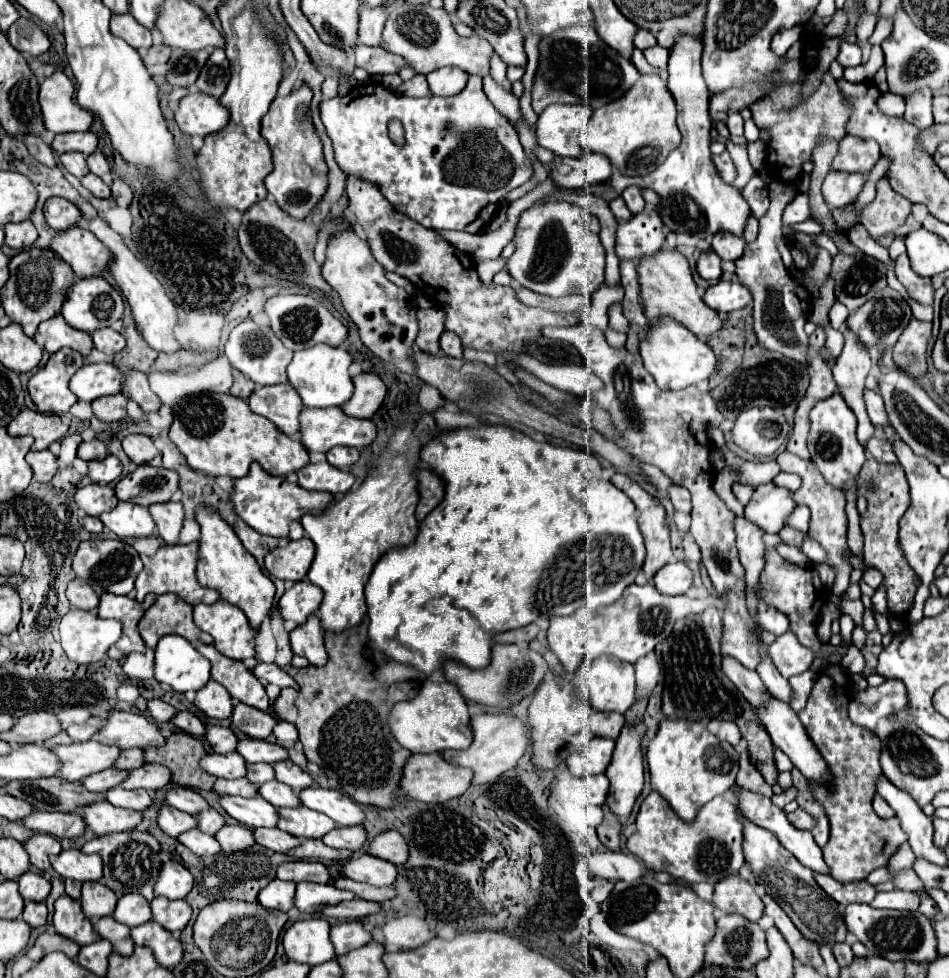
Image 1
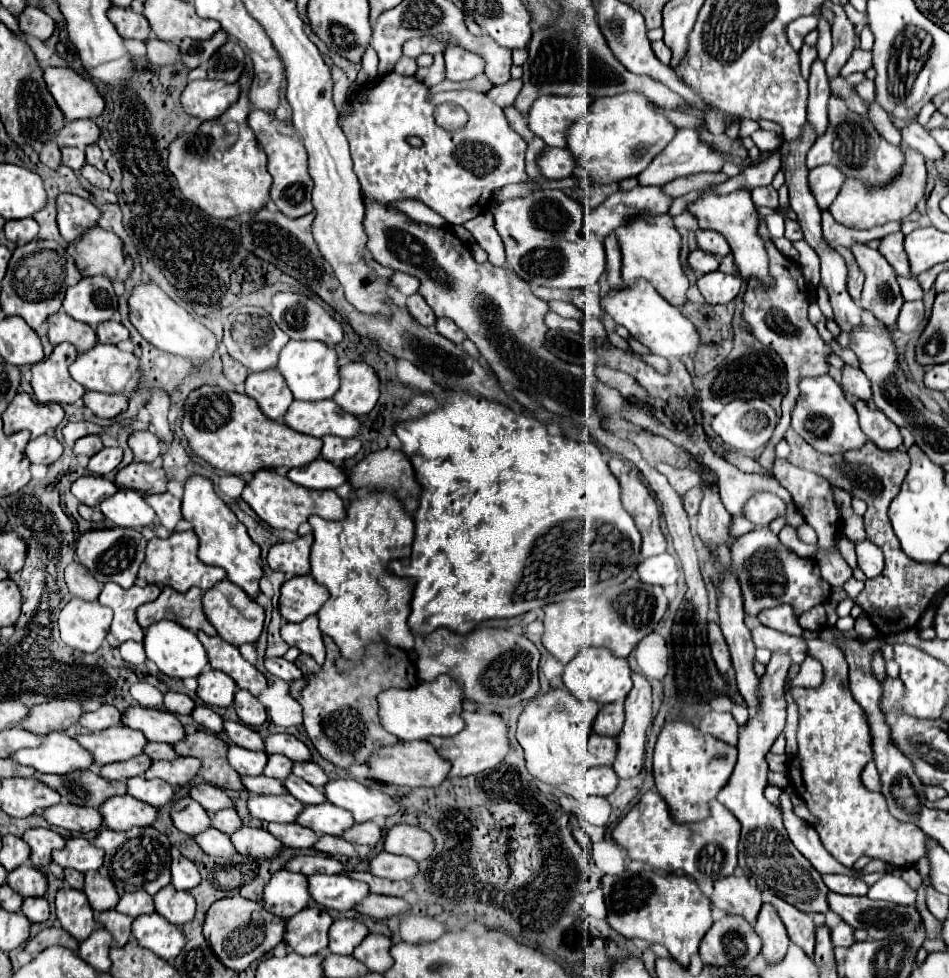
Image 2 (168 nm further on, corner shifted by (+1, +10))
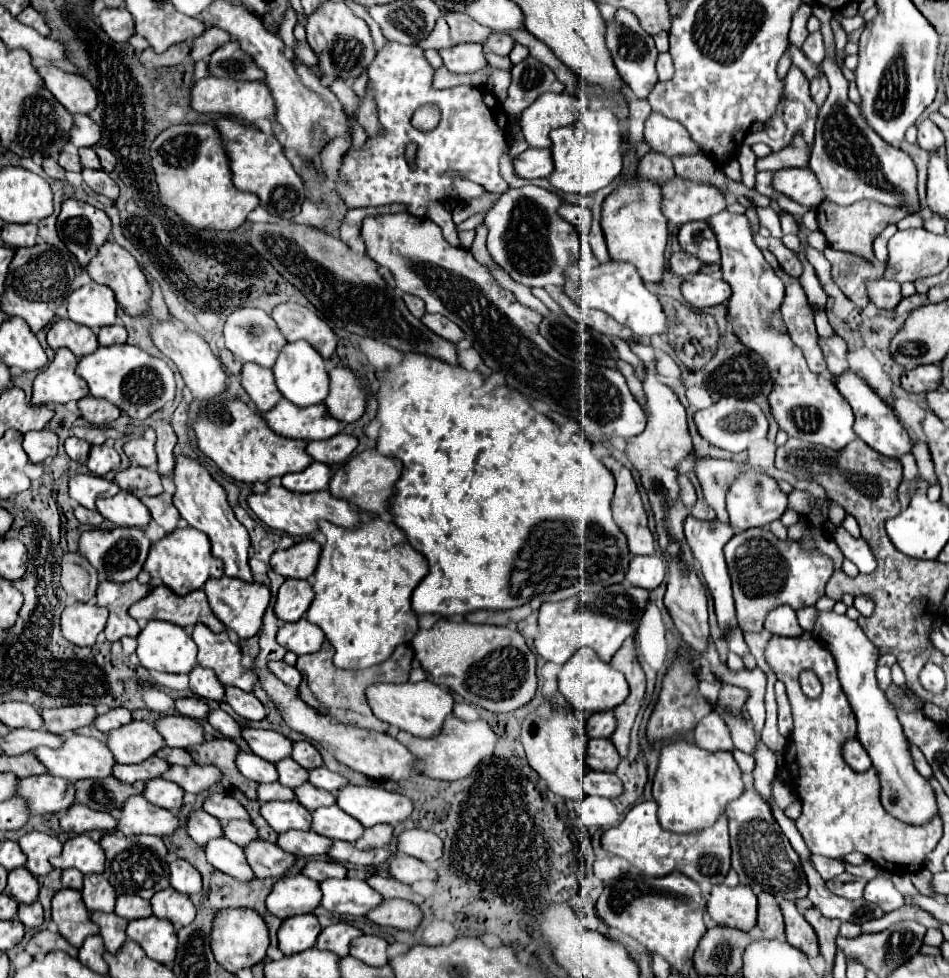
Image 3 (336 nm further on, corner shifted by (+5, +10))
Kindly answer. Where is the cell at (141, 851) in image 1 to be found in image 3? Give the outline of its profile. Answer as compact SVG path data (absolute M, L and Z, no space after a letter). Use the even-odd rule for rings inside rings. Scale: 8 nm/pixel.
M109 832L99 842L107 854L105 878L111 882L117 894L135 894L149 900L155 892L169 886L169 864L165 860L167 848L157 836L123 836L119 832Z

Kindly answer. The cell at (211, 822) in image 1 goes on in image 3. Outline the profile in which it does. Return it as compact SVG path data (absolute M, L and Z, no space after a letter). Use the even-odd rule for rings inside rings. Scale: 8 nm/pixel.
M233 820L223 824L223 832L225 832L225 838L229 838L241 848L245 848L249 842L259 838L259 830L251 822L243 822L243 820Z

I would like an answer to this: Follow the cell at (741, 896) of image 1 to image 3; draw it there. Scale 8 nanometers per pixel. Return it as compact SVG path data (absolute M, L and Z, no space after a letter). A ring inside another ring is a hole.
M725 884L713 886L707 902L707 914L727 928L749 932L757 924L757 896L749 886L729 888Z

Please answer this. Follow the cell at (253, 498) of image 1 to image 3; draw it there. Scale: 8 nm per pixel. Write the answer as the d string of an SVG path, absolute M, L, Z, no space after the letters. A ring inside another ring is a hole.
M269 486L265 494L251 494L247 498L251 510L257 514L259 520L263 520L269 528L283 530L289 536L309 536L319 528L319 520L329 520L331 524L343 526L343 528L357 528L361 526L359 514L351 510L351 506L345 500L333 498L327 490L323 492L309 492L309 494L299 494L299 492L289 492L283 486Z

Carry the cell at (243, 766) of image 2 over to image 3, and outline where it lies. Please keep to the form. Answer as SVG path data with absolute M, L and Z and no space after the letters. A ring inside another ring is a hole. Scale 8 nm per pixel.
M241 752L237 756L237 768L239 772L255 782L277 782L277 768L275 764L265 762L263 758L255 756L253 752Z

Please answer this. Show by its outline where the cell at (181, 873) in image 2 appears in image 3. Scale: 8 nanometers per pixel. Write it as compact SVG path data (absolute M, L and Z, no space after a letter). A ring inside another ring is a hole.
M175 860L169 864L169 880L171 886L183 894L197 894L201 890L201 874L197 868L193 868L187 860Z

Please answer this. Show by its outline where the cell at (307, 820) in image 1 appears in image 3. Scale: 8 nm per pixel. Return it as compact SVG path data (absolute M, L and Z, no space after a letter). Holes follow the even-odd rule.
M337 804L329 808L317 808L313 812L311 830L315 830L321 836L345 842L357 842L357 838L361 838L361 834L365 832L361 822L343 812Z

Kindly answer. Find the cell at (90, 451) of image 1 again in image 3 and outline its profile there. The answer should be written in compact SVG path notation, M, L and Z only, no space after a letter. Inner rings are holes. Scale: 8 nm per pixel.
M67 438L65 440L65 452L69 454L71 460L77 460L81 464L87 462L87 456L89 456L89 450L91 450L91 444L85 442L85 440L79 440L79 438Z

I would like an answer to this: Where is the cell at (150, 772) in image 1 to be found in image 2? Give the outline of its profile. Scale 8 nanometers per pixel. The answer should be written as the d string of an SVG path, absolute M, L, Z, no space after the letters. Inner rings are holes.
M175 758L175 760L155 760L149 770L145 770L143 778L161 778L171 786L189 784L195 780L199 770L197 758Z

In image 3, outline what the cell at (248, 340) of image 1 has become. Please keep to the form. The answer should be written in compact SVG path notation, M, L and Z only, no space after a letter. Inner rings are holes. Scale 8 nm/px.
M239 308L235 310L225 324L225 346L243 362L255 362L259 366L271 368L281 352L281 348L287 344L285 336L279 332L275 320L265 314L259 308Z

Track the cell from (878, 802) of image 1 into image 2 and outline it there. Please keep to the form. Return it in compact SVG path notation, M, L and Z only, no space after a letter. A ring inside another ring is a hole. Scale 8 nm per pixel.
M869 762L865 766L865 770L861 772L861 780L863 780L863 784L865 784L867 790L881 792L881 778L879 778L879 772L877 772L877 768L875 768L873 762Z

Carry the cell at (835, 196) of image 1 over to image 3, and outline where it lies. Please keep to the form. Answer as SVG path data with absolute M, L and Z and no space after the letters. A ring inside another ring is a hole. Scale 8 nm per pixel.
M785 168L773 172L773 190L789 196L797 204L803 206L819 206L823 200L823 190L811 170L801 168Z

